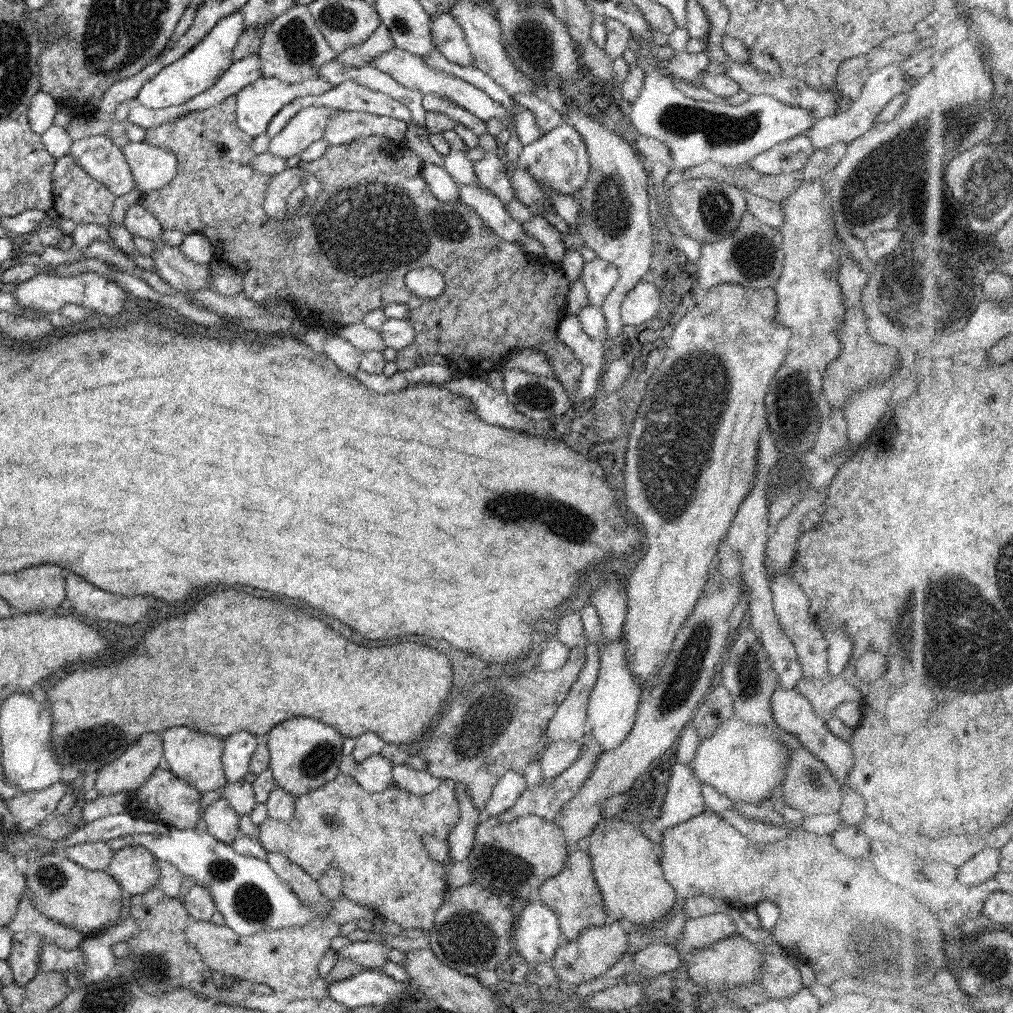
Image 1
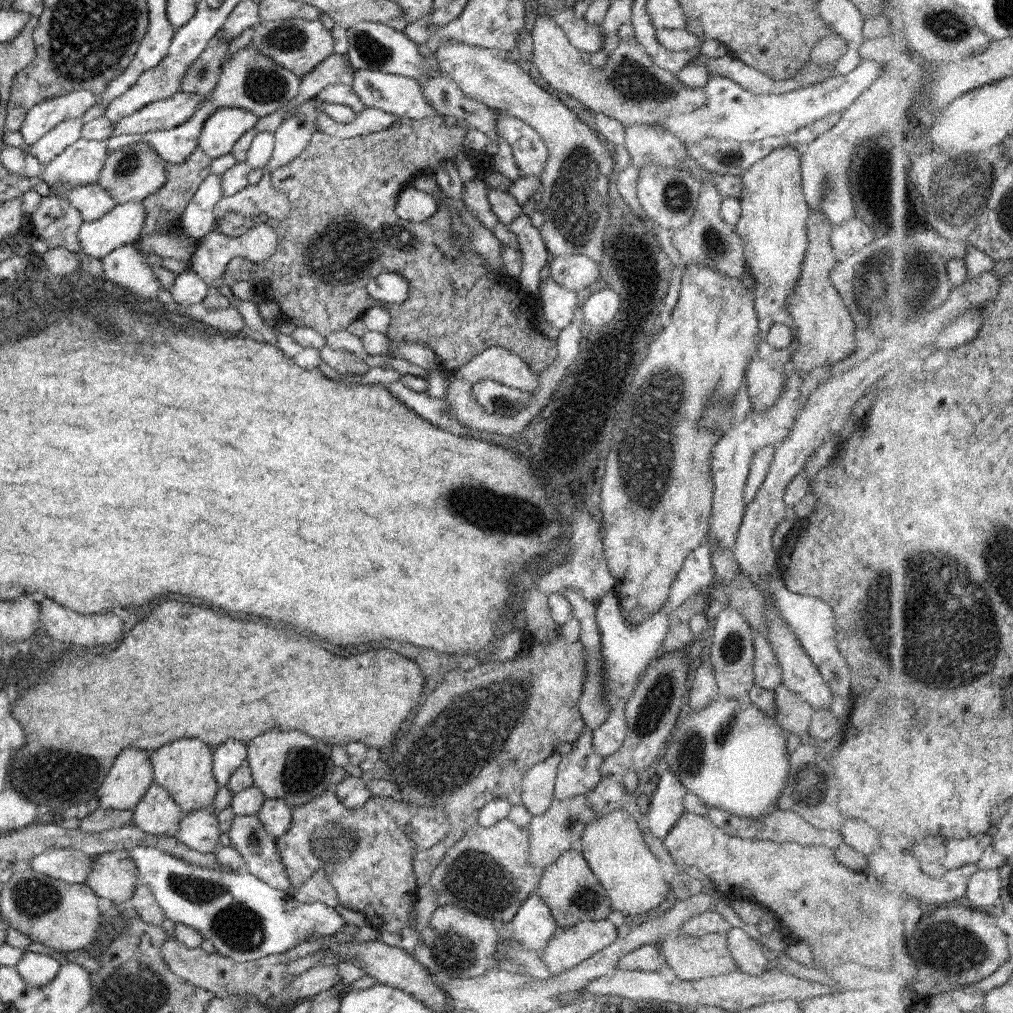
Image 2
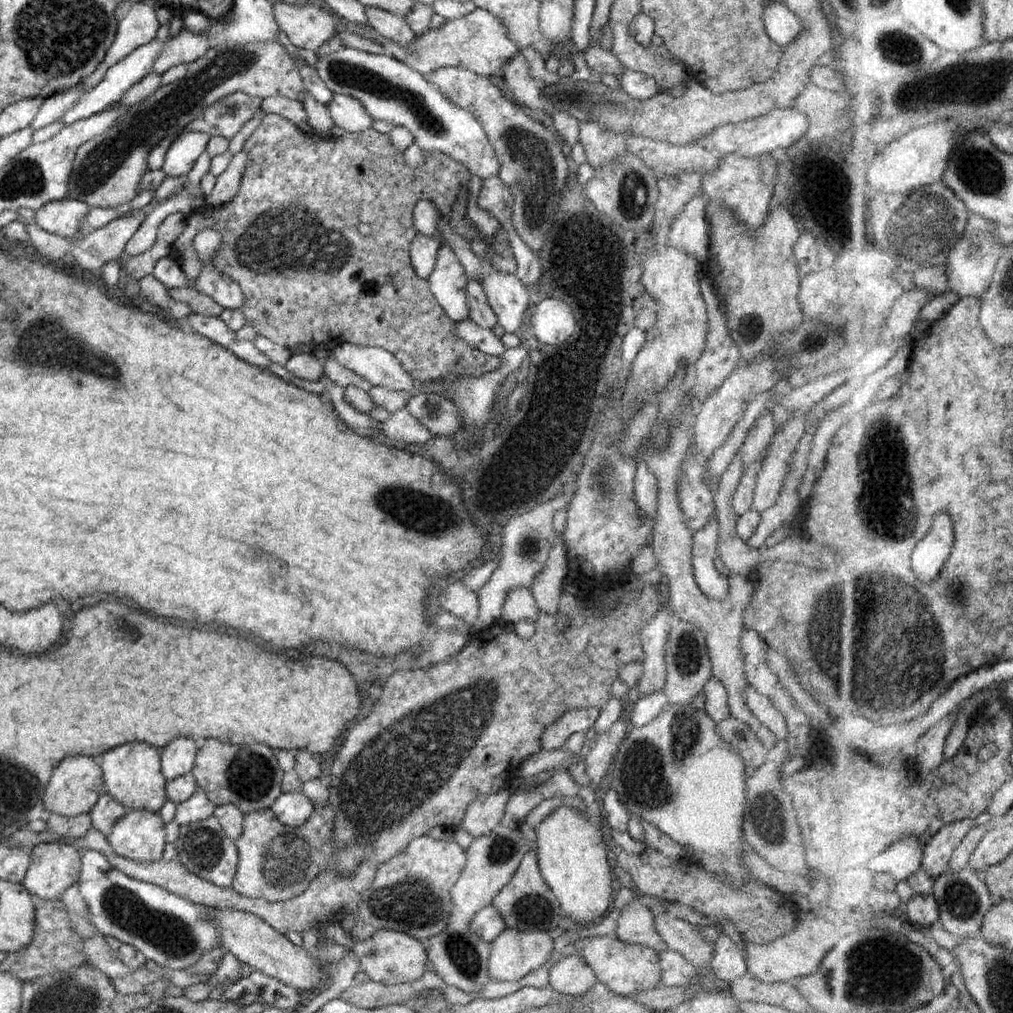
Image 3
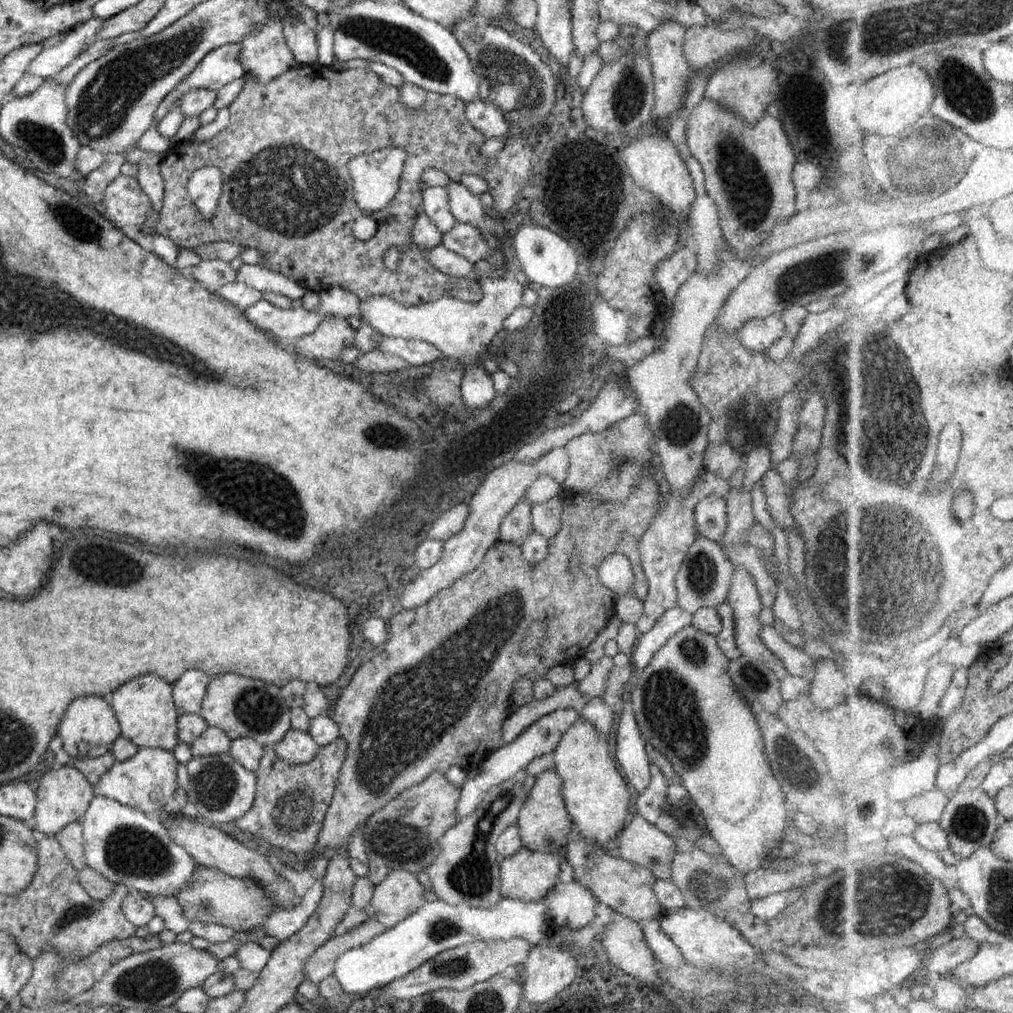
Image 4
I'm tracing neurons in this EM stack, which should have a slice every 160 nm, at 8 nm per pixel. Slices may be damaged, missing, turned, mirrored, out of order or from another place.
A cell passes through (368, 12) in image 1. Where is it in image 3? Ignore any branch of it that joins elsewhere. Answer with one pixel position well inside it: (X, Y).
(106, 174)

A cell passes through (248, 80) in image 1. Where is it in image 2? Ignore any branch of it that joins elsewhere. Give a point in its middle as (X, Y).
(162, 115)

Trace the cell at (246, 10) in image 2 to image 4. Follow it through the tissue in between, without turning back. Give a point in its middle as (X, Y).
(137, 18)

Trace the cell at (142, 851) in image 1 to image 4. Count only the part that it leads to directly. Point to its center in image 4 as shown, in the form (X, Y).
(64, 795)

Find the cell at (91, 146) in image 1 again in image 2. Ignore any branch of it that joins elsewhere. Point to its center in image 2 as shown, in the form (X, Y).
(94, 203)

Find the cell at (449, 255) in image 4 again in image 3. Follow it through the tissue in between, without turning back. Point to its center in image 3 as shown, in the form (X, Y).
(483, 340)

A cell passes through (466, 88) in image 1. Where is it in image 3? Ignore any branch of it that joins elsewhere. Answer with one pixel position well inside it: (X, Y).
(347, 114)

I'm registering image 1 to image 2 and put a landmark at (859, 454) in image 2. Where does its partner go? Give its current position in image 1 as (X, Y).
(886, 458)

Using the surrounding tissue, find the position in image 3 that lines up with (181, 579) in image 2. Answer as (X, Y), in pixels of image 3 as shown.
(131, 588)

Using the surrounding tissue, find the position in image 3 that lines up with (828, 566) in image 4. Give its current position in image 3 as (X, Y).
(822, 633)

